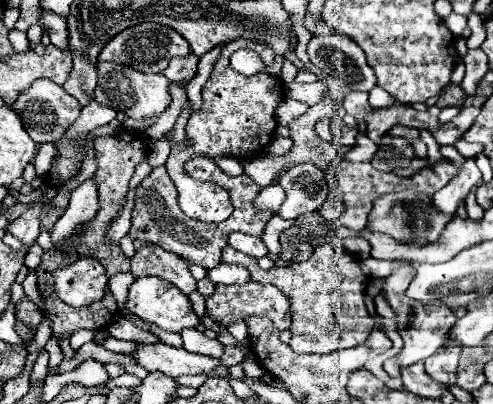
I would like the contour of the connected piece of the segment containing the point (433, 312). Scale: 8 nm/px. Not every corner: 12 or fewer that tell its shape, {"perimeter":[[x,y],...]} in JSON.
{"perimeter":[[412,266],[394,270],[382,294],[396,312],[400,366],[426,360],[456,324],[442,304],[404,296]]}

